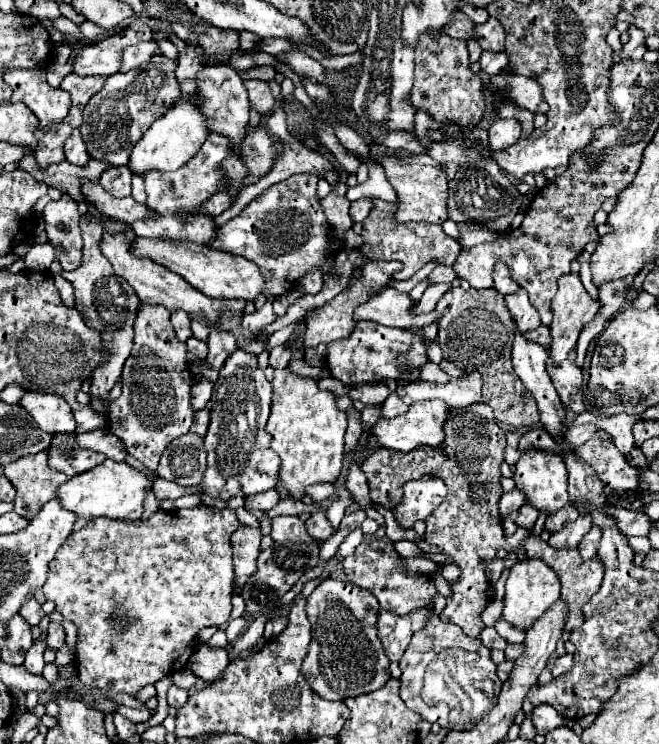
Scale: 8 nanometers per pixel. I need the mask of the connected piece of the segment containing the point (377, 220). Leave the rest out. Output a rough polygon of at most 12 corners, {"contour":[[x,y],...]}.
{"contour":[[371,198],[361,256],[403,264],[409,280],[429,260],[453,265],[461,246],[439,224],[393,222]]}

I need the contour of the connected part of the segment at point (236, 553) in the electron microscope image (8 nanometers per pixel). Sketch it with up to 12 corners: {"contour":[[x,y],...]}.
{"contour":[[241,526],[231,536],[235,582],[257,570],[261,528]]}

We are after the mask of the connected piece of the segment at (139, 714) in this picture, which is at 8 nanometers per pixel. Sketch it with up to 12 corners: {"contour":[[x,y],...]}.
{"contour":[[119,706],[117,712],[131,722],[147,722],[151,714],[147,710],[133,710]]}

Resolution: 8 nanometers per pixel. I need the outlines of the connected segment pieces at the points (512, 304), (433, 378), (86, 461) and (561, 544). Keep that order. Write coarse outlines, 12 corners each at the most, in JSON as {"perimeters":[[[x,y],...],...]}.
{"perimeters":[[[523,288],[505,296],[521,332],[541,324]],[[429,361],[421,369],[421,379],[445,383],[449,375]],[[75,432],[53,434],[49,466],[73,478],[105,460]],[[577,518],[551,534],[549,544],[555,550],[577,548],[593,520]]]}

